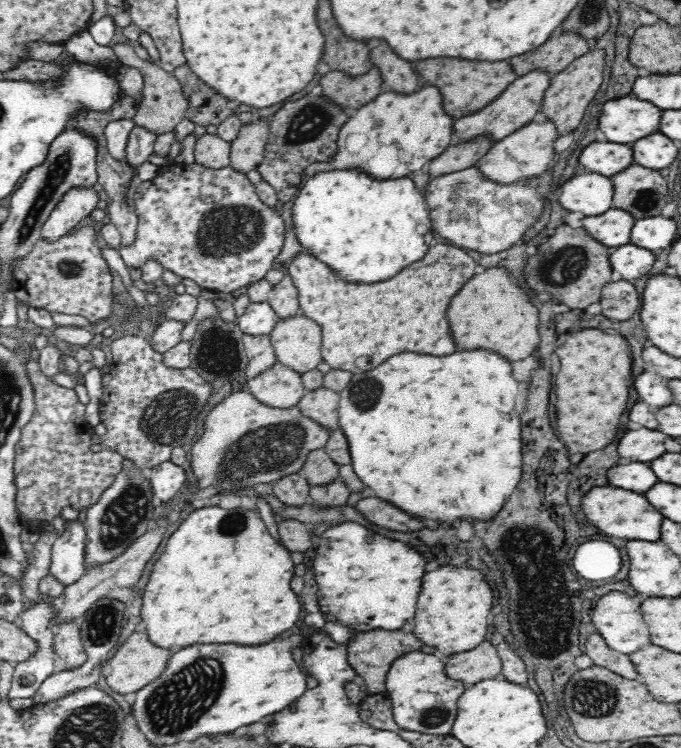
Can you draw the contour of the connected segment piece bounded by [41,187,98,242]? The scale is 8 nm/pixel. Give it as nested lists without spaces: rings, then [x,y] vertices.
[[[93,187],[69,190],[50,213],[41,231],[42,240],[58,242],[76,230],[79,222],[96,208],[98,196]]]

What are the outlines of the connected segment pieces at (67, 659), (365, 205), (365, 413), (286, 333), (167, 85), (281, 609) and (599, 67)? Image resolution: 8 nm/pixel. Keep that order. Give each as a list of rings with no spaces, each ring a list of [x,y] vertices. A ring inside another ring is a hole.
[[[78,622],[60,623],[54,631],[53,650],[64,660],[66,670],[82,666],[87,659]]]
[[[358,169],[310,177],[286,216],[300,243],[298,256],[312,254],[344,283],[364,284],[388,280],[412,262],[420,262],[430,250],[433,229],[426,199],[410,178],[380,182]]]
[[[466,350],[466,352],[460,352],[460,354],[450,354],[450,356],[428,356],[428,354],[414,354],[414,352],[404,352],[404,354],[398,354],[398,356],[392,356],[390,360],[386,360],[384,364],[380,364],[378,368],[374,368],[370,374],[356,374],[356,376],[352,375],[348,386],[339,392],[340,400],[339,400],[339,425],[344,435],[346,435],[346,439],[348,439],[348,450],[350,453],[351,465],[354,469],[356,476],[362,481],[364,487],[370,488],[370,490],[374,490],[374,494],[378,496],[378,498],[382,498],[382,500],[386,500],[386,502],[390,502],[390,504],[394,504],[394,506],[398,506],[400,510],[404,510],[406,514],[410,514],[410,516],[418,516],[418,518],[422,518],[422,520],[436,520],[436,522],[444,522],[444,524],[450,524],[452,526],[452,522],[456,522],[456,520],[466,520],[466,518],[474,518],[474,520],[484,520],[489,521],[490,518],[494,518],[502,508],[504,508],[504,503],[506,502],[506,498],[512,494],[516,490],[516,486],[518,486],[518,482],[520,482],[520,476],[522,476],[522,434],[520,434],[520,416],[514,412],[514,408],[516,408],[516,400],[514,400],[514,396],[510,396],[510,394],[518,394],[518,390],[516,390],[516,382],[514,382],[514,378],[512,378],[512,368],[510,368],[510,364],[504,360],[504,358],[500,358],[498,354],[492,354],[492,352],[486,352],[486,350]]]
[[[303,314],[280,319],[270,337],[277,363],[294,370],[298,375],[312,372],[320,364],[320,327]]]
[[[117,42],[111,47],[122,65],[138,68],[142,73],[142,98],[140,98],[140,102],[137,102],[135,114],[130,119],[130,126],[142,127],[156,136],[172,132],[176,124],[184,120],[184,112],[186,112],[187,106],[178,79],[174,77],[173,73],[166,72],[156,63],[140,59],[134,51],[134,46],[129,42]]]
[[[208,506],[194,510],[192,514],[180,524],[180,528],[170,536],[164,554],[155,562],[150,572],[150,577],[145,585],[142,594],[141,620],[145,624],[145,633],[152,644],[162,649],[173,651],[172,648],[186,648],[190,644],[242,644],[242,646],[254,646],[254,644],[266,644],[272,638],[280,636],[285,630],[289,630],[298,622],[300,612],[302,612],[302,600],[290,588],[290,580],[295,576],[294,563],[290,559],[290,551],[278,544],[270,531],[265,526],[259,512],[250,512],[244,508],[234,508],[234,510],[224,510],[219,506]]]
[[[595,49],[593,52],[588,51],[584,56],[578,57],[564,70],[551,77],[550,86],[546,88],[542,98],[538,119],[552,121],[556,125],[558,138],[573,132],[580,124],[584,111],[602,84],[604,62],[606,62],[604,51]]]

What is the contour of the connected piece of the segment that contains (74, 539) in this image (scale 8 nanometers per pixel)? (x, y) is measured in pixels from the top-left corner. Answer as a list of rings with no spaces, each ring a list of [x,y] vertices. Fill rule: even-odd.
[[[75,520],[67,524],[64,534],[59,536],[52,546],[48,574],[64,586],[80,580],[88,571],[84,564],[86,541],[84,525]]]

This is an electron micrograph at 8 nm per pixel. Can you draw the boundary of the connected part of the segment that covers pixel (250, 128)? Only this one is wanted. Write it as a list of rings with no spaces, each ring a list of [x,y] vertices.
[[[266,122],[242,125],[238,136],[231,142],[230,167],[244,175],[250,170],[257,170],[263,161],[268,136],[269,124]]]

